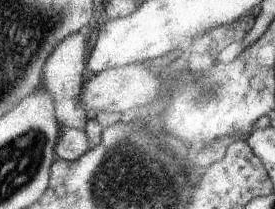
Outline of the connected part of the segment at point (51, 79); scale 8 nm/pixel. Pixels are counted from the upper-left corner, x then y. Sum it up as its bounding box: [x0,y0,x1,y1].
[43,32,88,130]

